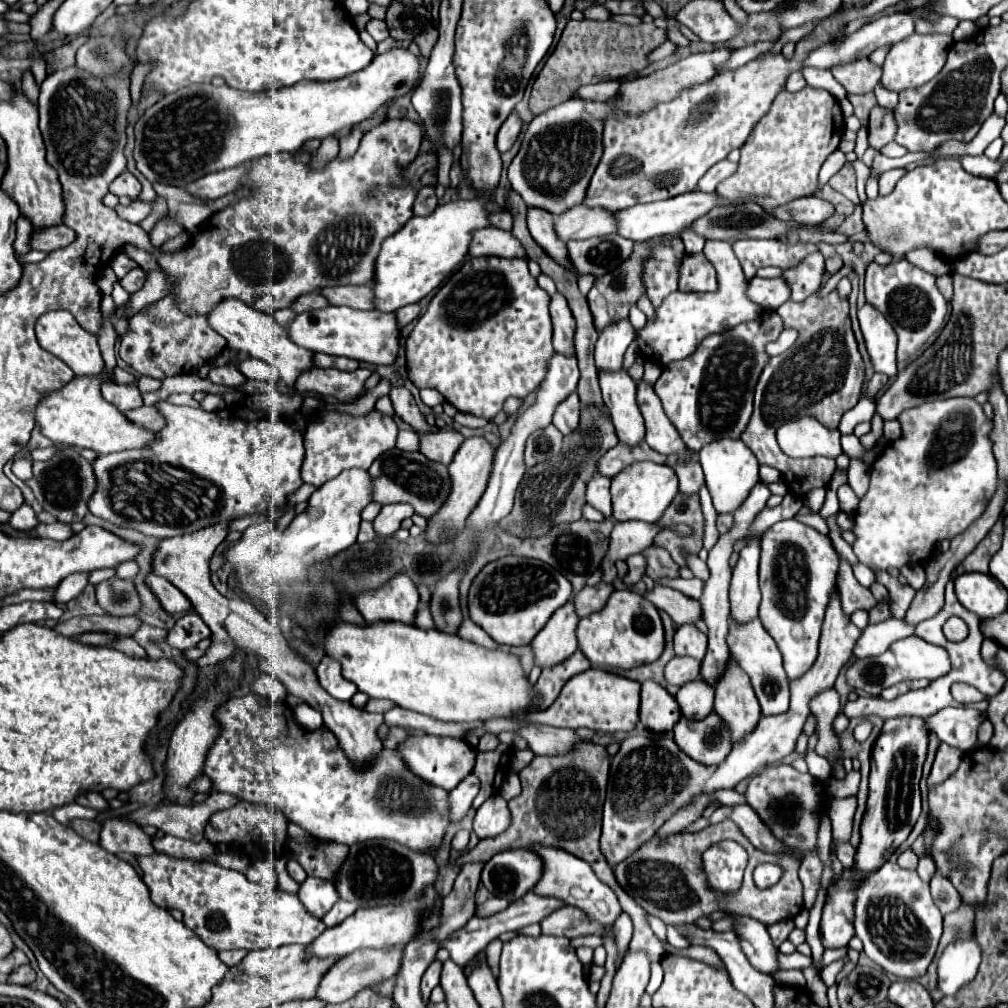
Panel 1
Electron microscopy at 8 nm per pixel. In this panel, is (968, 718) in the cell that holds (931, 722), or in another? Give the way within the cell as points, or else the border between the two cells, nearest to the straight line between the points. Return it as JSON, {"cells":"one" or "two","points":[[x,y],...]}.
{"cells":"one","points":[[950,715]]}

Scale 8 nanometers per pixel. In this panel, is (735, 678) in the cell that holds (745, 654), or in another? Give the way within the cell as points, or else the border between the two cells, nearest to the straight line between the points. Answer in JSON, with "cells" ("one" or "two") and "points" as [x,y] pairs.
{"cells":"two","points":[[732,660],[735,660],[735,663],[749,676],[755,695],[759,700],[762,715]]}

